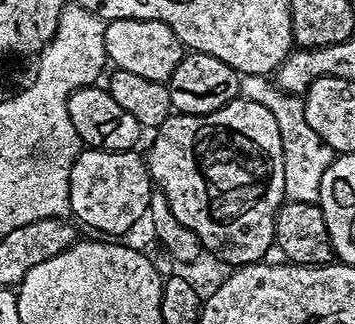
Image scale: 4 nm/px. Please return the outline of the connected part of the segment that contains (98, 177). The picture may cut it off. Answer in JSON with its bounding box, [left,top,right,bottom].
[70,148,152,235]

